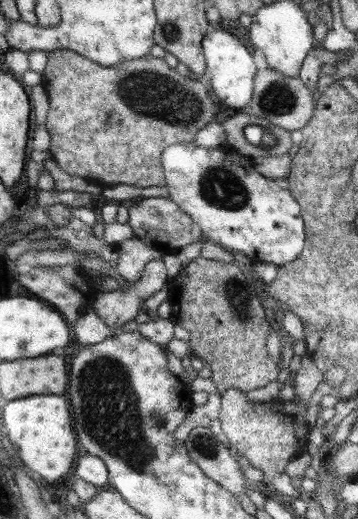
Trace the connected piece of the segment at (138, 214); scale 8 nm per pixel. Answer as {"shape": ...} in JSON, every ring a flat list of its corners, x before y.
{"shape":[[143,198,140,202,128,208,129,228,133,236,159,249,164,255,175,255,185,244,204,239,199,225,195,223,175,202,165,198]]}

